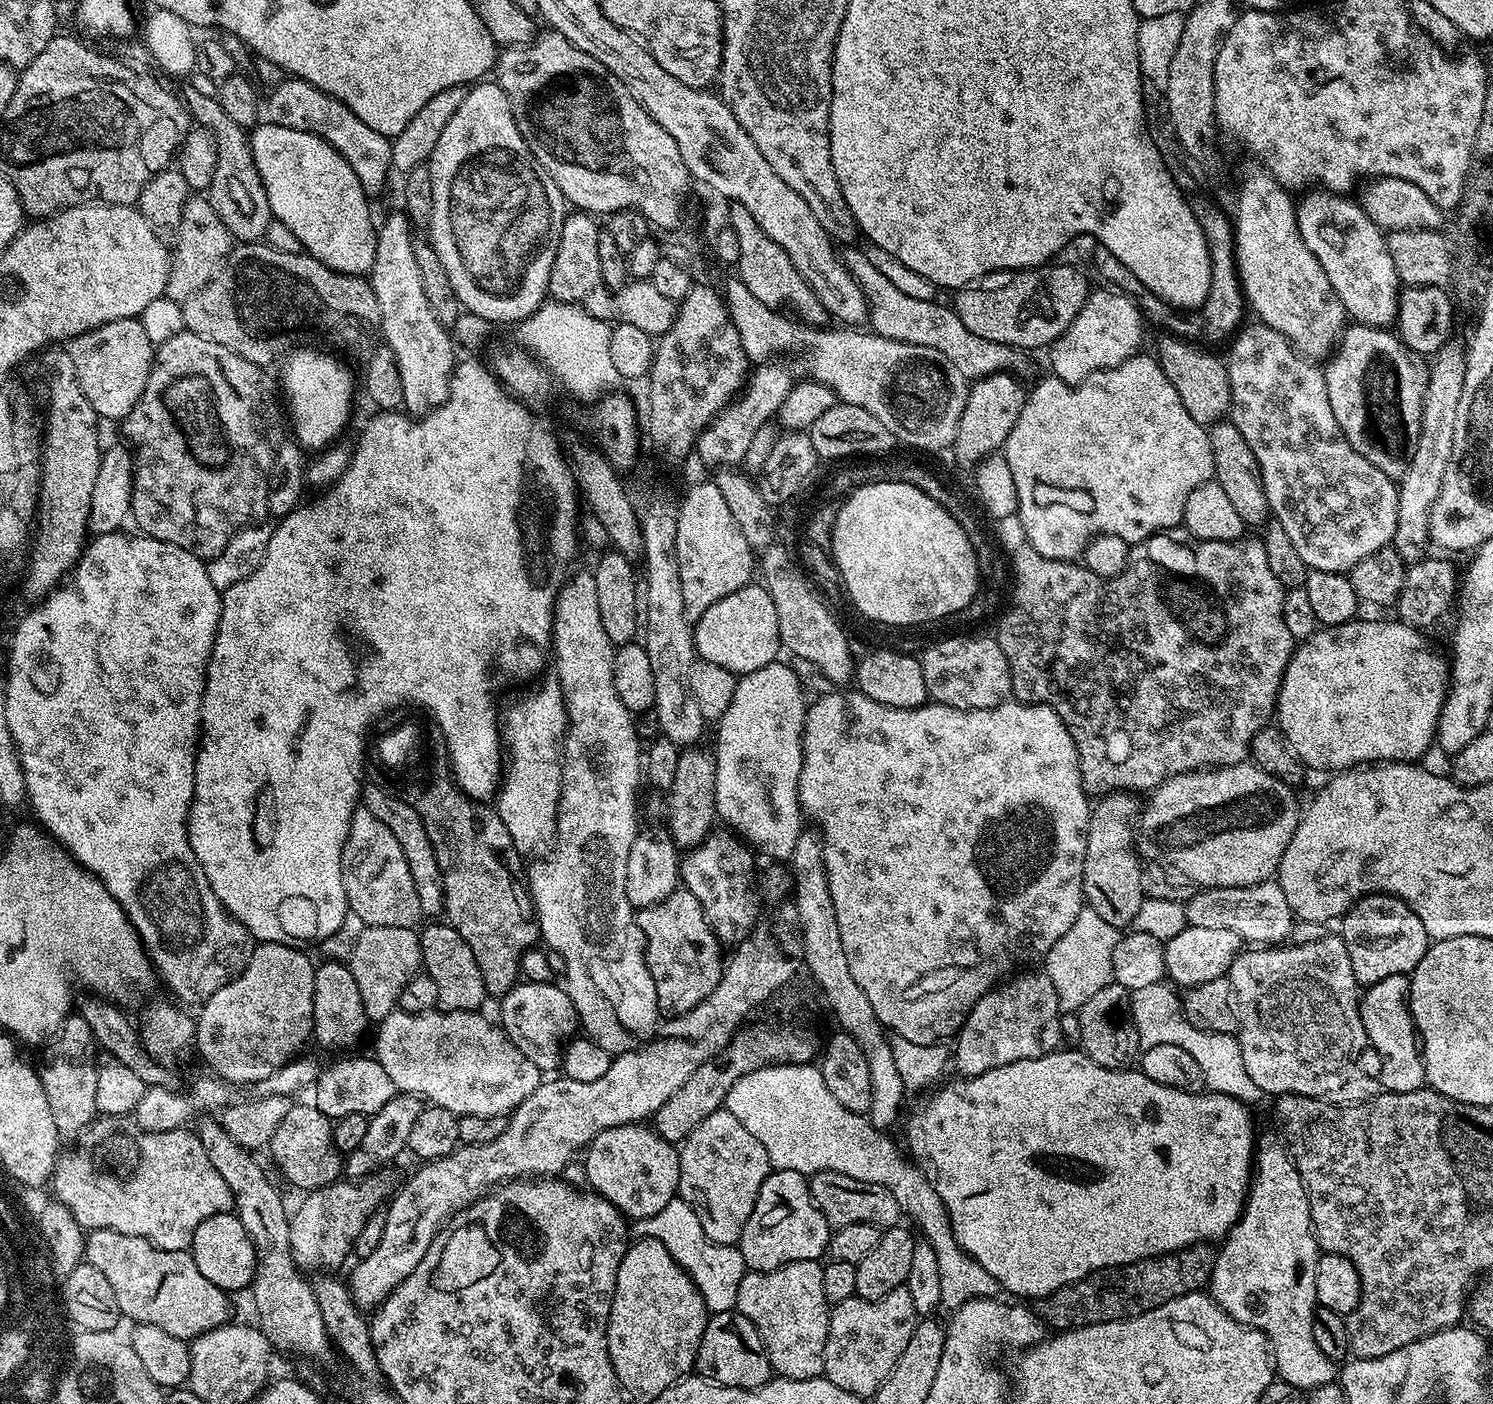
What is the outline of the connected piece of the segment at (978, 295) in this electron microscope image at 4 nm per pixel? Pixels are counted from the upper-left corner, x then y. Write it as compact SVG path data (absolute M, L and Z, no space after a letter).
M1059 262L1042 264L1039 268L1022 268L1013 271L1007 278L1001 279L1004 281L994 285L993 288L980 288L984 286L973 282L959 289L955 293L954 307L958 318L962 318L962 326L978 334L978 338L986 338L990 342L999 344L1009 344L1010 347L1017 350L1047 349L1068 329L1070 322L1074 322L1078 310L1082 310L1086 302L1090 285L1088 285L1087 278L1083 276L1084 274L1081 269L1071 268Z

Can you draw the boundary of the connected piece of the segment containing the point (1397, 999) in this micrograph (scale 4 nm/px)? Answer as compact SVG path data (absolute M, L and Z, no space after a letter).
M1408 976L1382 978L1382 982L1374 982L1363 989L1360 998L1360 1017L1362 1026L1368 1035L1371 1051L1380 1055L1380 1080L1385 1092L1409 1092L1425 1087L1424 1058L1422 1045L1418 1039L1416 1024L1412 1020L1412 1012L1408 1009Z

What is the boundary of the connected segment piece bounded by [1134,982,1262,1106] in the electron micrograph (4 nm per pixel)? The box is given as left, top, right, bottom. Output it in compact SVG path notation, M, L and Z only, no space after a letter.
M1161 982L1142 986L1142 990L1134 993L1135 999L1140 1000L1140 1006L1138 1002L1138 1024L1142 1029L1143 1043L1147 1046L1158 1046L1159 1044L1182 1046L1182 1050L1187 1050L1193 1056L1194 1062L1198 1062L1202 1070L1204 1088L1207 1091L1226 1094L1230 1098L1241 1100L1246 1105L1255 1106L1262 1099L1262 1093L1256 1083L1251 1080L1250 1074L1246 1071L1246 1065L1242 1063L1239 1039L1230 1032L1218 1034L1198 1030L1198 1026L1190 1026L1190 1022L1184 1019L1180 1011L1181 997L1175 996L1171 990L1173 991L1167 983Z

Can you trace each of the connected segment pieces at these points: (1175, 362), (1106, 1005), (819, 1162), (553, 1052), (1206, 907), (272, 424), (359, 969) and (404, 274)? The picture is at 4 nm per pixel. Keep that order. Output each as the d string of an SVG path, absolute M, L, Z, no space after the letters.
M1179 335L1164 336L1154 349L1166 378L1170 378L1174 390L1178 390L1178 398L1182 398L1182 406L1194 418L1194 422L1211 426L1221 423L1229 415L1232 403L1230 402L1230 378L1228 366L1223 359L1211 356Z
M1107 984L1101 990L1077 1009L1076 1018L1080 1026L1080 1044L1084 1055L1089 1056L1098 1066L1103 1068L1127 1069L1128 1064L1137 1059L1138 1047L1138 1024L1134 1019L1134 1006L1132 994L1121 984Z
M815 1063L807 1064L771 1064L765 1068L754 1070L734 1086L730 1086L728 1097L724 1100L724 1107L758 1142L762 1142L762 1147L766 1149L766 1158L769 1165L775 1171L794 1170L801 1172L805 1178L811 1177L814 1172L837 1172L846 1174L850 1178L858 1178L858 1182L874 1182L878 1186L886 1186L894 1198L898 1198L898 1206L905 1217L908 1216L921 1228L923 1239L934 1250L938 1257L938 1274L942 1282L941 1305L948 1310L961 1308L966 1302L977 1300L978 1298L992 1298L1001 1291L998 1283L985 1268L978 1266L976 1260L972 1260L962 1250L958 1238L954 1238L952 1233L952 1223L948 1217L946 1206L942 1198L936 1193L936 1185L931 1179L924 1177L924 1172L920 1168L915 1168L910 1161L904 1160L896 1144L888 1136L883 1136L881 1129L873 1125L867 1115L859 1112L846 1110L834 1094L830 1094L830 1089L826 1087L826 1078L822 1078L819 1067Z
M518 982L499 1001L499 1027L504 1029L510 1042L538 1066L541 1074L552 1074L560 1068L560 1057L566 1041L577 1031L576 1007L567 991L559 983L533 984Z
M1264 880L1250 887L1205 888L1185 901L1187 925L1209 927L1213 930L1234 930L1243 941L1258 946L1283 943L1290 935L1294 913L1279 881Z
M187 330L174 334L174 338L166 338L166 342L155 345L152 358L150 378L146 378L146 390L142 390L142 398L134 406L130 415L122 421L124 436L127 443L134 449L134 471L132 474L132 510L131 519L143 535L151 540L161 540L163 544L173 544L190 554L197 556L205 562L212 560L226 546L226 542L243 528L250 528L254 524L261 523L268 516L268 479L270 478L270 466L274 466L274 458L278 447L276 431L280 428L280 416L282 420L282 408L276 405L278 400L278 388L272 385L272 380L267 376L265 369L254 362L246 362L238 354L226 350L226 346L218 346L218 342L210 342L206 338L198 338L198 334Z
M398 926L365 927L352 951L350 967L354 982L358 982L362 1006L369 1021L384 1020L386 1014L397 1011L402 986L406 986L406 982L410 982L410 978L421 971L420 938L417 929Z
M403 210L390 213L376 233L370 279L374 298L378 298L378 328L381 333L384 331L383 343L393 351L401 372L403 411L413 418L419 418L446 402L458 355L452 349L454 340L449 329L434 318L434 310L430 310L430 302L426 302L426 294L422 291L422 274L418 274L418 258L414 258L413 239L414 227L408 213Z

